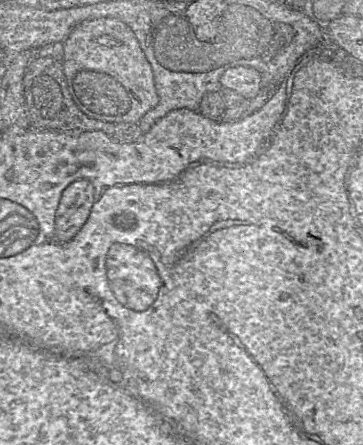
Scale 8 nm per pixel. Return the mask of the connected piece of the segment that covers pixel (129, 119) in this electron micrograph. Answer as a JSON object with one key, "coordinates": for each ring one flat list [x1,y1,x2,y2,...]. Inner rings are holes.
{"coordinates":[[97,18,78,24,63,42,63,70,69,92,88,117,111,123,135,123,157,106,152,67,133,31,115,18]]}

